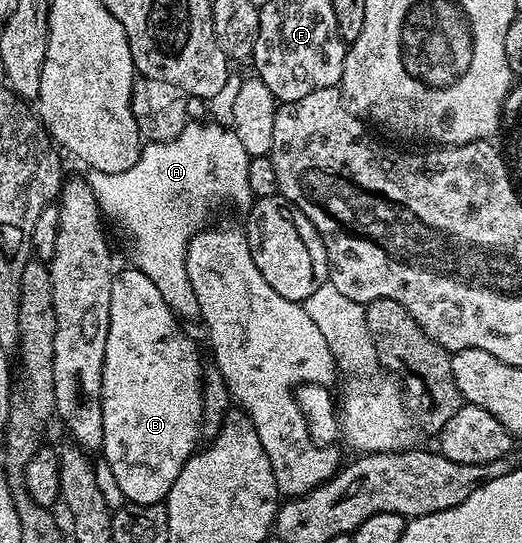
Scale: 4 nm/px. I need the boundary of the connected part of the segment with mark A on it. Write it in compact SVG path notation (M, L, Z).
M188 122L175 140L144 143L137 162L133 162L129 170L121 170L117 174L92 171L89 176L102 215L116 220L123 227L124 234L131 239L134 267L139 268L141 274L145 274L145 278L157 286L157 290L161 290L161 298L165 298L176 316L184 321L199 316L197 294L193 294L187 273L187 248L191 245L191 237L206 225L203 223L207 220L211 204L218 200L228 200L229 203L246 209L253 200L249 190L251 157L247 155L245 146L241 146L237 134L226 123L203 123L207 122Z

